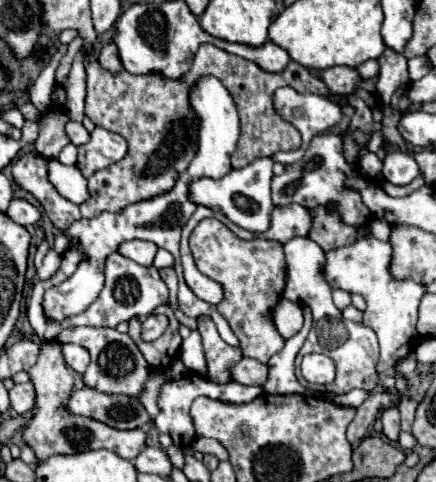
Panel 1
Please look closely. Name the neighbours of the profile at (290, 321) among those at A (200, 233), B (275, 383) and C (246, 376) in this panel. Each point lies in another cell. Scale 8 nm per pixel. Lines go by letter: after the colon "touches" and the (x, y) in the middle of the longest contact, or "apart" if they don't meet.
A: touches (274, 322)
B: touches (302, 324)
C: apart

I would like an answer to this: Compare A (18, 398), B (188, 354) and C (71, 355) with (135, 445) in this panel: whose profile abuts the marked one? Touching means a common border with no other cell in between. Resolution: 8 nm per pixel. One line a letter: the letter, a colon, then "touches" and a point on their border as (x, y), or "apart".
A: touches (34, 392)
B: apart
C: touches (64, 359)

